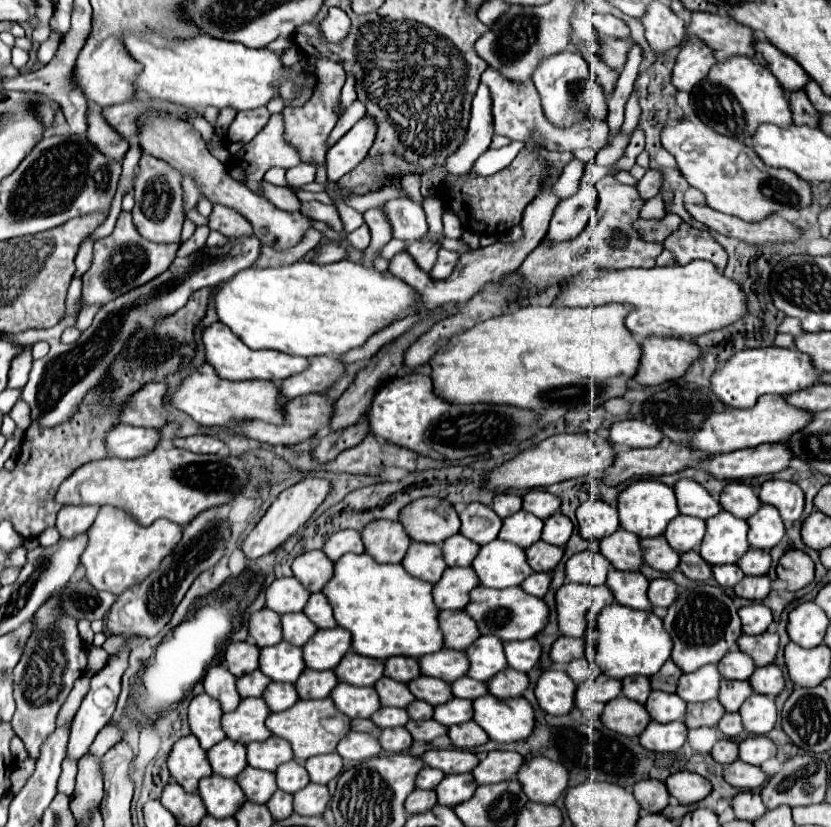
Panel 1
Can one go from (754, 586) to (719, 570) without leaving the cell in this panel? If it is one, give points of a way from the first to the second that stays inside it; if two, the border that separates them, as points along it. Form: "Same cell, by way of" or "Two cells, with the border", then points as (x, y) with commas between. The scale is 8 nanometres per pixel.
Two cells, with the border (732, 590), (735, 586), (737, 586), (737, 584), (740, 581), (742, 581), (742, 579), (745, 576)

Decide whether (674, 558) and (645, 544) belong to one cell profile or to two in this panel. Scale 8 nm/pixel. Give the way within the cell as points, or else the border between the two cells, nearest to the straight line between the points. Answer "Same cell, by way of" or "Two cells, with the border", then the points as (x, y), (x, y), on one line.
Same cell, by way of (659, 548)

